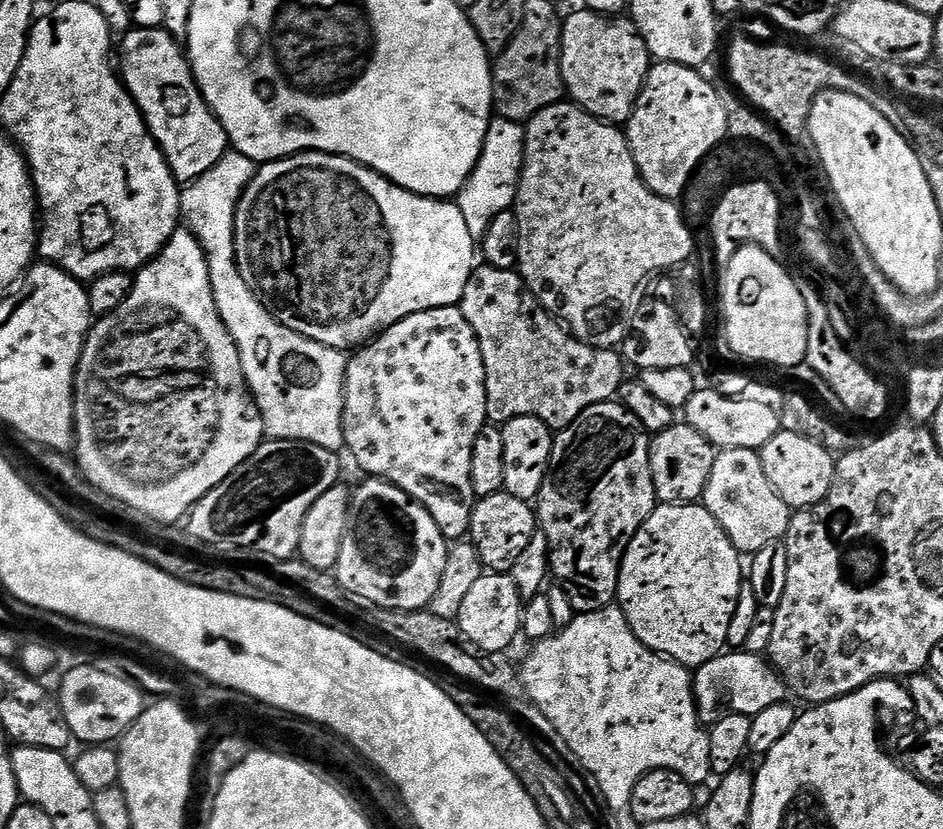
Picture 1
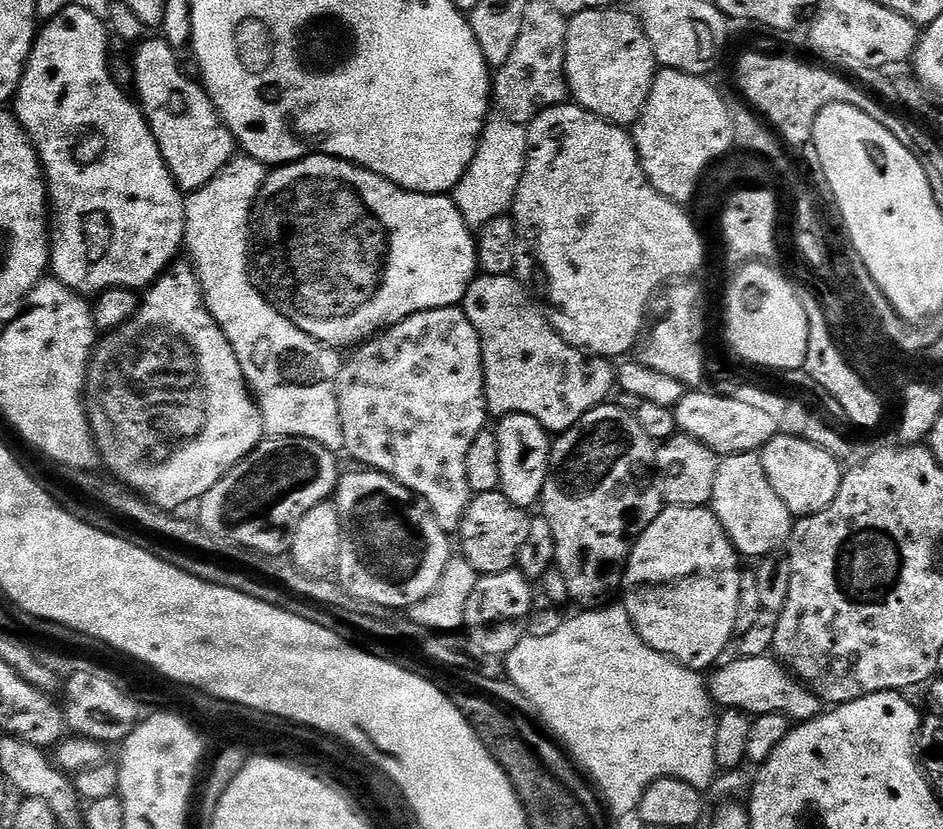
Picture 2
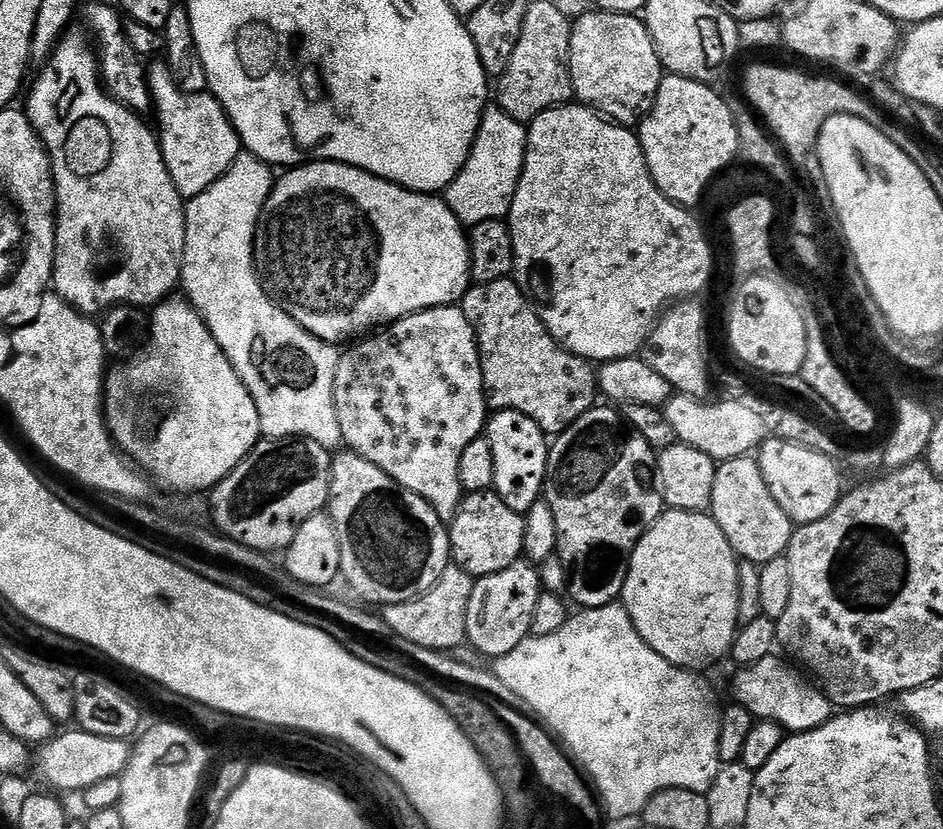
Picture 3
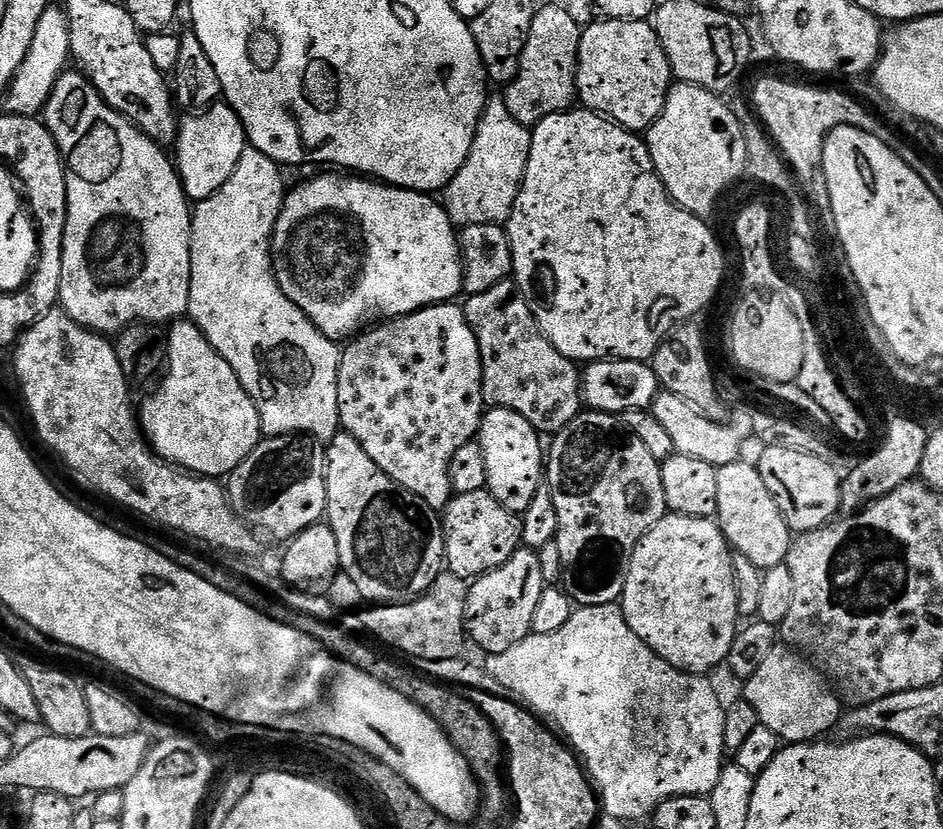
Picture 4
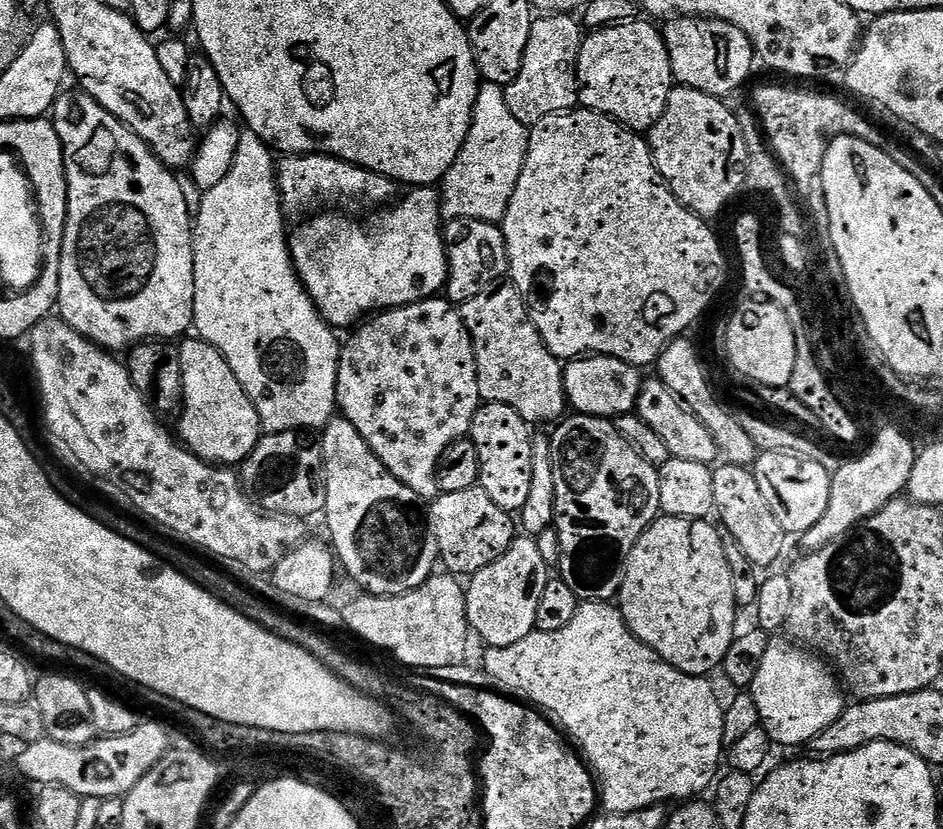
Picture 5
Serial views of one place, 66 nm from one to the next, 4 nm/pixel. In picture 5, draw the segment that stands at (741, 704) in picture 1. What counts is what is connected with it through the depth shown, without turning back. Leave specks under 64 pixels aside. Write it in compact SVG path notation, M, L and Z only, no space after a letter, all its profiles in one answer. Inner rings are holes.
M780 634L769 639L766 655L762 657L762 666L758 666L758 674L754 674L750 691L754 703L758 705L760 727L766 730L773 745L777 747L807 745L822 730L826 730L827 726L836 722L846 707L843 687L831 667L819 655Z

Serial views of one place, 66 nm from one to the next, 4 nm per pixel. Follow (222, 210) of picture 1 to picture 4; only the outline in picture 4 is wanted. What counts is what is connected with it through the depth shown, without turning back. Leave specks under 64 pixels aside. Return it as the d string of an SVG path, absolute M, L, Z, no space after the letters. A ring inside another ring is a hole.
M251 146L246 147L242 150L242 158L238 158L238 166L234 166L234 174L230 174L229 180L226 181L226 186L222 186L222 190L210 194L210 198L199 201L195 205L192 213L190 302L187 315L193 324L200 327L202 334L210 342L210 346L214 346L214 350L218 350L218 354L222 354L222 358L226 358L226 362L230 362L234 374L238 374L246 394L250 394L250 398L256 403L256 408L260 412L260 430L265 437L307 434L315 436L321 442L327 442L341 431L340 415L338 414L338 366L342 348L337 341L331 340L326 334L319 332L314 326L314 322L310 322L310 318L306 314L302 314L302 310L290 298L286 298L286 294L282 294L282 290L276 284L276 275L272 272L272 231L278 222L278 214L286 195L284 176L280 172L283 172L281 165L266 158L266 154L262 154L262 150Z

